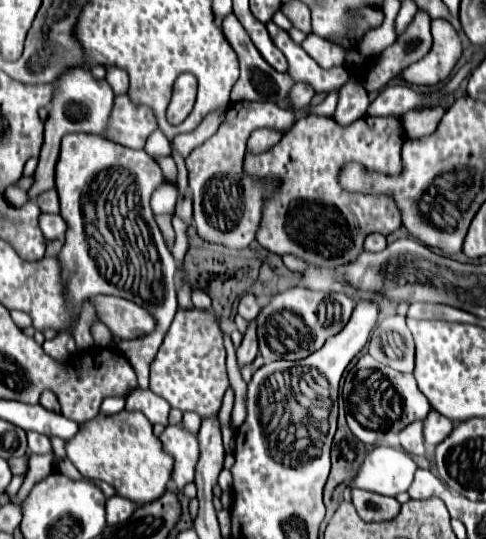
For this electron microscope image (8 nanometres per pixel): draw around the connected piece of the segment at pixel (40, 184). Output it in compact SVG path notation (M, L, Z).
M74 68L54 80L54 100L44 122L44 144L40 150L40 160L34 172L34 184L28 190L28 200L36 200L42 192L54 188L54 166L60 150L60 140L70 132L102 134L114 104L114 92L106 80L96 80L86 68Z

